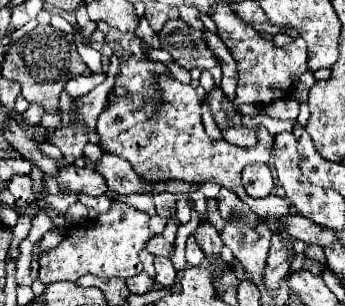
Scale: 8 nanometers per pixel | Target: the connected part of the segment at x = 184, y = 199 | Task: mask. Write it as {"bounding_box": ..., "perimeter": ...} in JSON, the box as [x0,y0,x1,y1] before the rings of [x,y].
{"bounding_box":[176,193,192,223],"perimeter":[[[186,193],[178,195],[178,211],[176,211],[176,217],[180,223],[188,223],[190,221],[190,215],[192,215],[192,207],[190,207],[190,197]]]}

